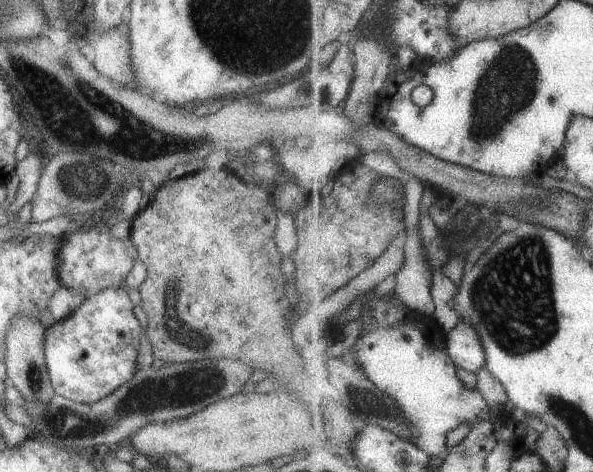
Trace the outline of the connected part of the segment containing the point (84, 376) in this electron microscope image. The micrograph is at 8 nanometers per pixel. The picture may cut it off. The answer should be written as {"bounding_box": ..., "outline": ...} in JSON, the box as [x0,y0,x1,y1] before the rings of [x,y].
{"bounding_box":[45,286,142,404],"outline":[[[120,286],[100,290],[88,296],[67,318],[46,327],[45,360],[56,394],[91,404],[134,377],[142,325],[128,292]]]}

